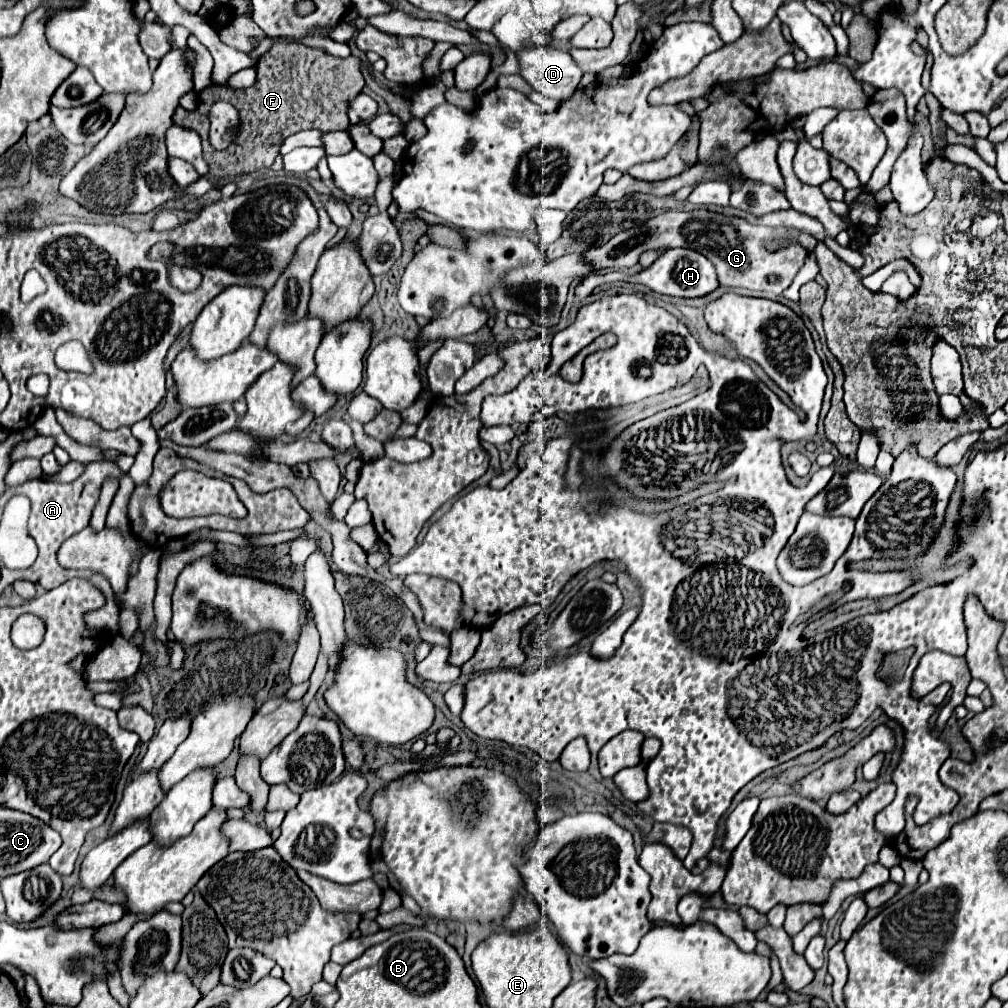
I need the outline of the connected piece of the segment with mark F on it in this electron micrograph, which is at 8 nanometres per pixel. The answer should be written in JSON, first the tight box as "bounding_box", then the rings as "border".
{"bounding_box":[174,43,364,177],"border":[[[274,43],[270,51],[266,51],[256,63],[256,85],[250,89],[230,89],[230,103],[238,107],[242,125],[240,133],[228,149],[216,151],[208,143],[210,123],[202,109],[186,113],[182,107],[178,107],[174,113],[174,123],[188,127],[200,135],[204,159],[210,165],[212,177],[236,177],[242,173],[252,173],[270,167],[278,155],[280,143],[292,133],[304,129],[346,131],[346,107],[364,87],[360,67],[362,63],[356,57],[338,59],[322,49],[314,49],[302,43]]]}

